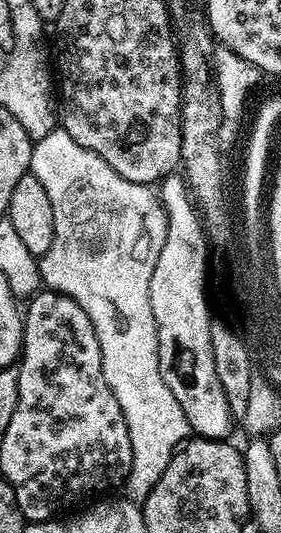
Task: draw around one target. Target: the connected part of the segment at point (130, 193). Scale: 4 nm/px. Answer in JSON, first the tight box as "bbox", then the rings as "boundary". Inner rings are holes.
{"bbox":[29,128,192,500],"boundary":[[[61,128],[48,132],[48,136],[39,138],[33,143],[30,152],[29,173],[34,174],[36,180],[40,180],[40,184],[44,184],[44,192],[48,192],[48,200],[52,200],[52,216],[54,217],[54,235],[50,251],[38,258],[38,272],[42,275],[42,286],[47,290],[57,290],[59,294],[67,294],[69,298],[76,300],[76,304],[80,304],[80,308],[84,308],[84,312],[88,312],[88,316],[92,320],[92,328],[96,332],[96,340],[100,344],[104,380],[108,380],[108,388],[112,388],[112,396],[116,396],[116,404],[120,404],[120,412],[124,412],[124,420],[128,424],[128,436],[132,444],[132,468],[124,483],[124,490],[127,490],[125,493],[131,499],[145,500],[152,492],[152,488],[156,488],[156,480],[160,480],[160,476],[164,476],[164,468],[168,468],[168,460],[172,460],[175,450],[192,434],[188,416],[184,416],[184,408],[180,408],[176,396],[172,396],[172,388],[168,388],[168,384],[164,384],[164,376],[160,376],[158,329],[156,320],[152,316],[152,304],[150,303],[152,268],[156,268],[156,260],[160,260],[160,248],[164,248],[166,239],[166,209],[162,206],[161,197],[155,191],[153,194],[150,191],[153,189],[149,185],[124,180],[124,176],[120,176],[120,172],[116,172],[100,156],[96,156],[96,152],[76,144],[76,140],[72,140],[72,136],[68,136],[68,132]]]}

